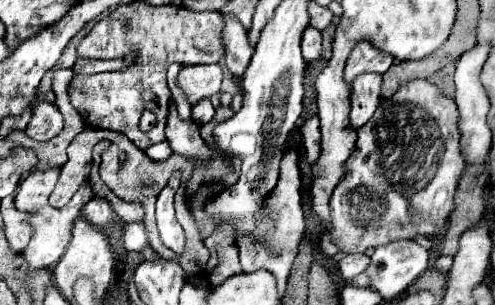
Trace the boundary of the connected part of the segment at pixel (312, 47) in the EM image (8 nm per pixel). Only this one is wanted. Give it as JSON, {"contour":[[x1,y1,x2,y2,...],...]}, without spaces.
{"contour":[[306,27,306,31,302,33,302,55,308,61,316,61,320,57,320,51,322,51,322,37,318,29]]}

